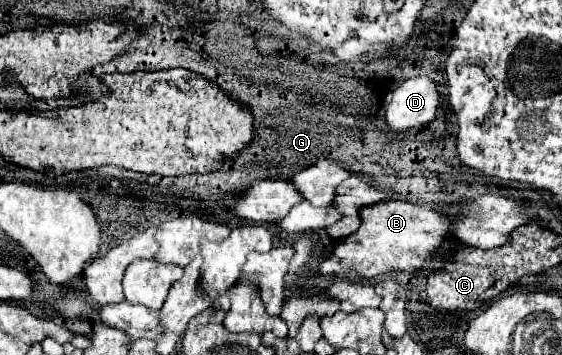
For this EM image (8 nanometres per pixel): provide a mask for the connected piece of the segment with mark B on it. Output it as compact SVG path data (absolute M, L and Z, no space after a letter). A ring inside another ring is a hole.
M380 201L360 211L362 225L336 247L318 265L318 275L348 275L348 269L370 279L388 271L418 271L432 259L436 247L448 239L450 221L438 211L404 201Z

